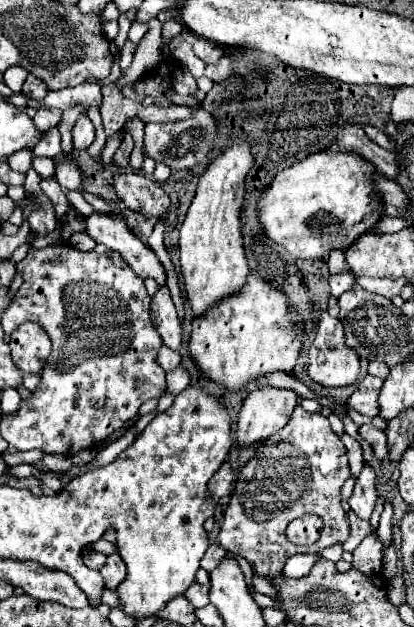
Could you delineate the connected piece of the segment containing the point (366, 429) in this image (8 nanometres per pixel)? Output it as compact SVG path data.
M361 425L359 433L373 445L373 453L375 453L375 457L381 457L381 459L387 457L389 445L387 445L385 429L379 429L379 427L375 427L375 425Z

